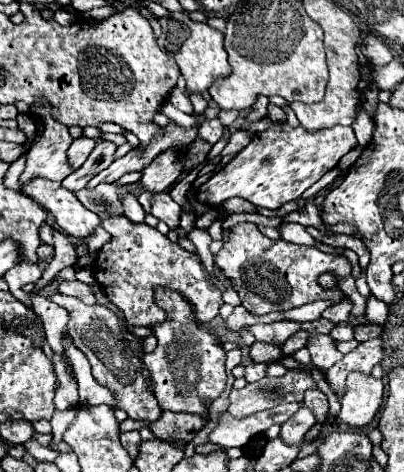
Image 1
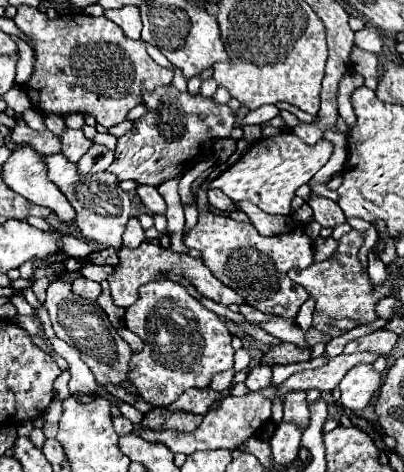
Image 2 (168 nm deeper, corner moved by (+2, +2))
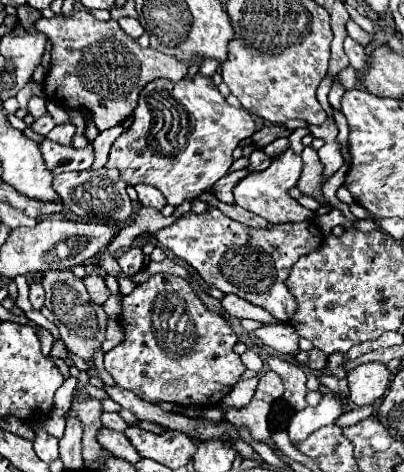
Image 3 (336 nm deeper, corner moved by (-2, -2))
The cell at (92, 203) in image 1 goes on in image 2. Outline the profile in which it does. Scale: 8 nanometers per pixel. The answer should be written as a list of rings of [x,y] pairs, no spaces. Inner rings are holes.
[[[62,152],[44,156],[44,162],[48,166],[50,182],[54,182],[62,190],[62,194],[66,194],[68,202],[74,206],[78,214],[76,226],[80,228],[80,234],[86,238],[86,242],[92,242],[98,248],[118,250],[122,246],[122,234],[130,218],[130,198],[118,186],[118,178],[108,172],[80,175],[76,172],[76,164],[70,164]]]

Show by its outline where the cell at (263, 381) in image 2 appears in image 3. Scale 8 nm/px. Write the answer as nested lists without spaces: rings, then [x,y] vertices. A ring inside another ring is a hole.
[[[266,372],[266,374],[260,378],[260,384],[258,384],[258,388],[256,388],[254,398],[272,404],[272,402],[278,400],[282,394],[284,394],[284,384],[282,384],[282,380],[276,376],[276,372]]]

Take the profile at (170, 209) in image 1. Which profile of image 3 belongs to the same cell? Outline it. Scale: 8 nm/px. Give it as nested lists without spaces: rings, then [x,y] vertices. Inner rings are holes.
[[[138,184],[134,186],[136,192],[138,192],[138,198],[142,202],[142,206],[152,206],[152,208],[158,208],[162,210],[166,206],[166,198],[154,188],[154,186],[148,186],[148,184]]]

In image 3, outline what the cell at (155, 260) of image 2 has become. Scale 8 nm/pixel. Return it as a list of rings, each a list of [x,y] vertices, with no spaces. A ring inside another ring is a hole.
[[[226,294],[226,296],[222,298],[222,308],[224,308],[230,316],[240,318],[240,320],[250,318],[250,320],[258,320],[258,322],[262,322],[262,324],[278,324],[278,320],[272,318],[272,314],[268,314],[268,312],[262,310],[260,306],[254,306],[254,304],[246,302],[246,300],[238,298],[238,296],[232,296],[232,294]]]

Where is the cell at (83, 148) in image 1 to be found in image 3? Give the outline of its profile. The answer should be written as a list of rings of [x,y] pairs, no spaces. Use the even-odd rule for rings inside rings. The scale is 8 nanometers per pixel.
[[[68,122],[68,124],[54,126],[54,128],[48,132],[48,136],[46,136],[46,138],[50,138],[50,140],[52,140],[52,142],[56,142],[56,144],[66,144],[66,146],[70,146],[74,132],[76,132],[76,126]]]

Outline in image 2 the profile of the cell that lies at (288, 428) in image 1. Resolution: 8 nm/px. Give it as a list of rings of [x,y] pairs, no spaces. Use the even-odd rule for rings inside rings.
[[[290,392],[284,398],[284,422],[306,428],[310,422],[310,410],[306,402],[306,392]]]

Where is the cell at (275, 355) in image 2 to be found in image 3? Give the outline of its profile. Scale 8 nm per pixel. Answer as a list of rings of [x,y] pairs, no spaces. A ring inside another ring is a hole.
[[[312,348],[310,352],[298,352],[296,354],[296,360],[306,366],[306,368],[312,368],[312,370],[324,370],[328,366],[328,356],[324,356],[324,352]]]

